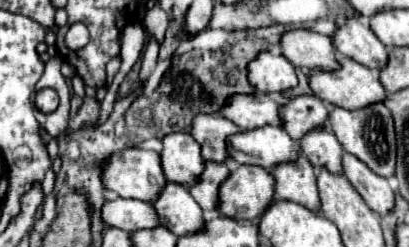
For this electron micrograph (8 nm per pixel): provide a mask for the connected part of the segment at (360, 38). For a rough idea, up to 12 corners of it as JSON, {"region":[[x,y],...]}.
{"region":[[367,16],[347,18],[335,32],[337,60],[351,58],[375,70],[389,50]]}

